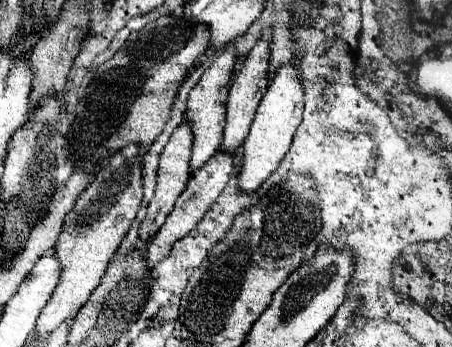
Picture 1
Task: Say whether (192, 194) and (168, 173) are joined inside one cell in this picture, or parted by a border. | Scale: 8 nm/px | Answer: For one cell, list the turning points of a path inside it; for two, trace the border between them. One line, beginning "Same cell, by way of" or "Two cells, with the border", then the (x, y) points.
Two cells, with the border (145, 245), (152, 241), (152, 238), (165, 224), (169, 213), (174, 209), (179, 195), (185, 189), (190, 174)

